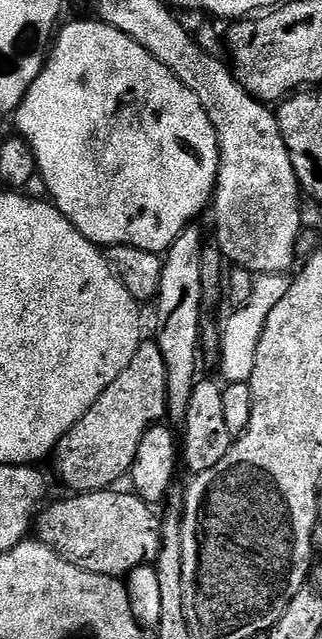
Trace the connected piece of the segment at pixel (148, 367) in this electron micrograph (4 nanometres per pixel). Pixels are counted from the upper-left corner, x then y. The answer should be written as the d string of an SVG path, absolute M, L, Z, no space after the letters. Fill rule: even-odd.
M144 340L137 348L137 356L129 360L129 368L97 396L97 404L93 404L93 408L89 408L89 412L85 412L85 416L81 416L81 420L77 420L55 445L56 476L71 492L114 487L130 475L141 436L167 417L167 361L161 356L158 341Z

